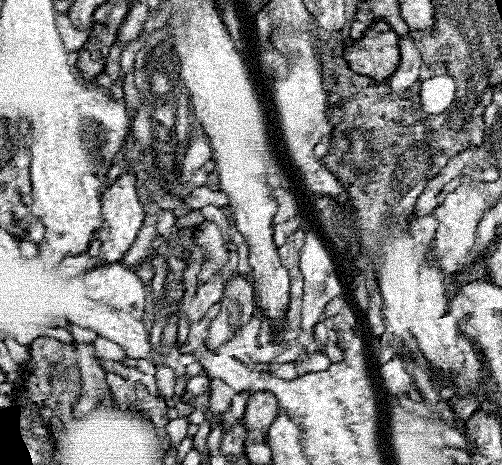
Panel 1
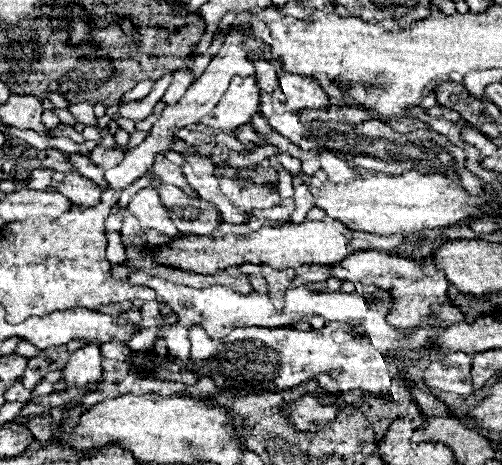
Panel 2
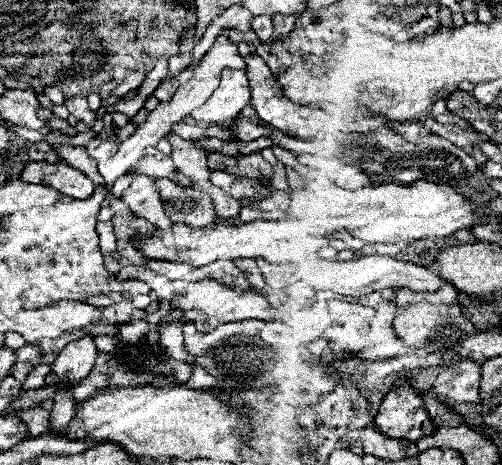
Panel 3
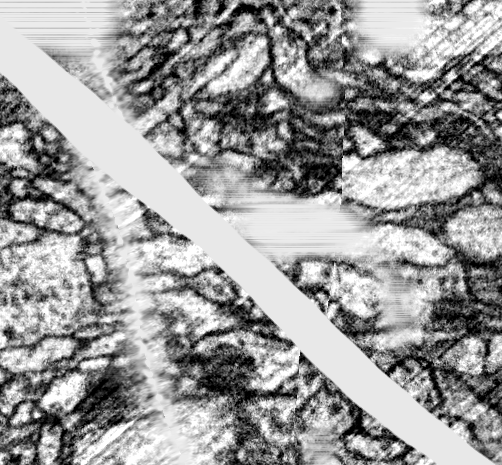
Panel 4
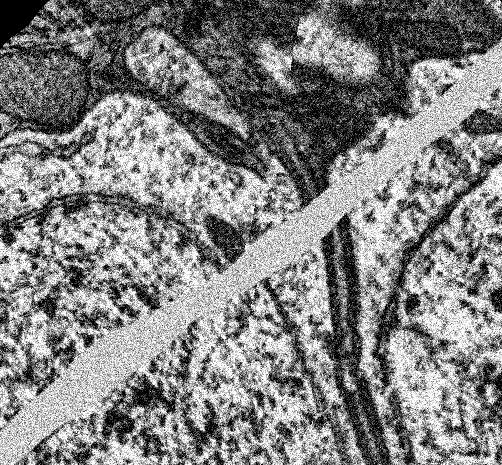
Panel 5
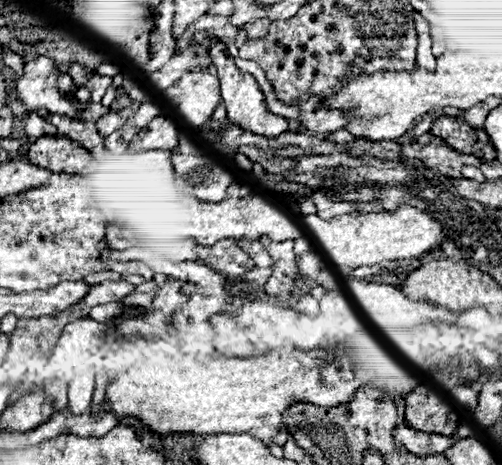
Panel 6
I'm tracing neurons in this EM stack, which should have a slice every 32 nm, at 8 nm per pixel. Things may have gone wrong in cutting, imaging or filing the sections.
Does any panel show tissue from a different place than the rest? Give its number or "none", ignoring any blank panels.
5

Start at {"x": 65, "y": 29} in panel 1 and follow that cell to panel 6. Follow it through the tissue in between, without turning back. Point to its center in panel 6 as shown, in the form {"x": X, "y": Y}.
{"x": 476, "y": 117}

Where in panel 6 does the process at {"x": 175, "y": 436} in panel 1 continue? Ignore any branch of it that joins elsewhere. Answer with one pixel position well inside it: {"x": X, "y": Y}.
{"x": 99, "y": 87}

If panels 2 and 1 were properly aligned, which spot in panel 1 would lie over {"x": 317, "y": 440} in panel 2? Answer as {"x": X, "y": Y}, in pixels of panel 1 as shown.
{"x": 388, "y": 140}

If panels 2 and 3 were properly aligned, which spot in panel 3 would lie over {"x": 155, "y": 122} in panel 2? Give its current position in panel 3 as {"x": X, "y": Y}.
{"x": 148, "y": 114}

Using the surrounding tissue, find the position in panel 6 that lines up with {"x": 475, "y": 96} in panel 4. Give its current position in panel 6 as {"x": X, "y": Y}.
{"x": 442, "y": 151}

